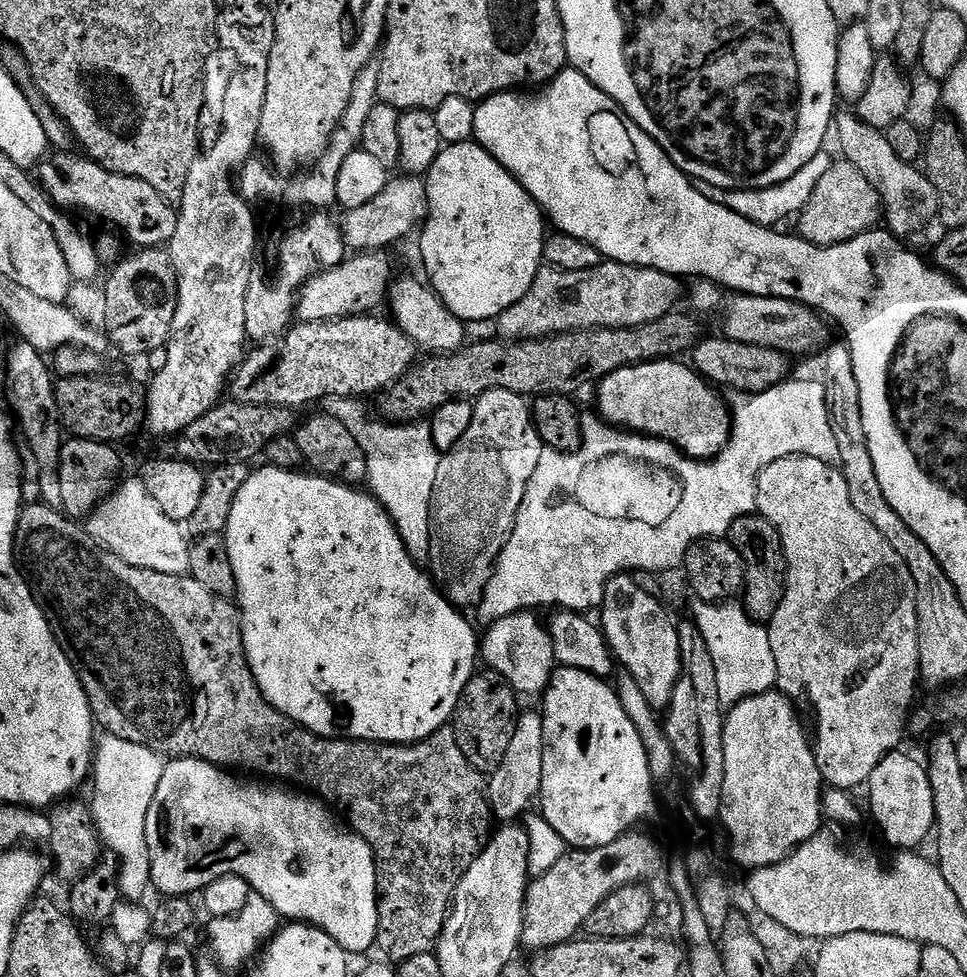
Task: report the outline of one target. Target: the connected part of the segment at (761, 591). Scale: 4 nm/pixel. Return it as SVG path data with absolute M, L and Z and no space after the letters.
M745 518L731 533L730 542L736 547L744 563L746 589L742 594L743 607L757 624L771 625L779 617L786 595L786 581L790 576L782 538L768 520Z

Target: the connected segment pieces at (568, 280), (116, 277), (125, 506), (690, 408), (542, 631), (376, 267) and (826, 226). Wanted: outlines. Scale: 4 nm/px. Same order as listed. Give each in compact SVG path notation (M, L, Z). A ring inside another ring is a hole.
M615 262L605 263L603 266L596 269L595 272L583 272L582 274L570 274L569 272L558 272L555 270L541 271L536 279L536 285L529 292L527 298L522 302L518 302L511 308L509 312L504 313L502 317L502 325L504 324L504 332L516 342L529 342L533 340L546 340L554 336L567 336L571 332L591 332L598 328L642 328L647 324L657 324L659 320L665 320L666 317L673 315L676 303L680 300L680 284L681 281L677 277L659 272L653 268L635 268L632 264L618 264Z
M149 248L135 254L113 270L103 287L107 303L104 328L111 345L122 355L148 358L161 351L171 337L178 303L178 273L172 264L171 251Z
M143 479L128 480L123 484L124 481L88 517L86 531L91 543L122 563L140 568L143 572L167 576L189 575L192 554L190 540L184 537L185 529L162 514L162 506L154 502Z
M675 359L655 360L653 364L637 364L635 368L623 368L622 370L618 370L614 374L610 374L606 379L600 381L598 391L600 391L600 412L605 416L601 417L603 417L603 419L607 421L609 425L615 426L620 430L627 430L632 434L651 436L658 440L666 440L668 443L673 444L674 447L680 449L684 455L690 456L694 460L701 462L715 461L717 457L719 457L716 455L718 455L720 451L723 453L725 449L729 447L730 441L733 439L734 421L726 400L723 400L723 398L719 396L721 393L717 391L717 389L713 387L713 385L709 383L705 377L701 376L700 373L696 371L695 367L688 365L687 368L687 366L684 365L684 362L677 362Z
M531 611L516 612L513 616L491 625L482 636L482 660L488 663L495 675L512 687L521 697L536 696L547 692L558 668L551 631Z
M383 251L356 254L351 257L353 260L349 264L340 264L337 268L329 267L321 272L320 275L313 276L311 280L303 285L298 296L299 319L305 324L323 324L349 318L364 318L375 313L372 312L375 308L380 308L383 304L385 307L390 296L390 289L394 283L394 275L392 276L391 262L384 256L387 255Z
M847 162L833 163L818 182L812 198L803 212L799 213L799 235L817 244L820 248L830 248L835 244L845 244L873 231L882 220L882 205L879 194L853 164Z

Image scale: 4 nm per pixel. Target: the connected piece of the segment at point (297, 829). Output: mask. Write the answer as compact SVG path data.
M172 760L171 763L167 765L164 769L164 773L162 774L162 778L160 779L160 791L156 794L156 803L154 805L154 824L156 824L160 829L155 829L154 832L154 839L151 841L150 844L150 851L152 854L152 883L151 887L153 889L156 888L158 891L161 892L161 897L164 898L184 898L187 897L189 894L188 892L196 892L196 894L203 893L204 888L206 886L210 886L210 882L218 882L218 878L226 878L227 876L242 876L244 877L244 881L247 884L251 884L253 893L255 895L261 896L262 898L266 898L266 902L270 902L270 906L274 906L274 910L278 913L281 918L288 922L303 922L306 924L312 925L313 928L320 928L326 934L330 934L330 938L334 938L334 942L338 942L344 948L344 951L349 954L355 954L355 952L368 952L371 950L372 947L375 946L376 940L378 944L378 937L381 935L380 931L380 889L378 887L378 873L376 870L376 856L372 853L371 846L368 845L362 837L356 835L355 832L352 831L351 827L325 801L317 798L315 795L312 794L305 794L303 791L300 790L292 790L296 792L288 793L286 789L287 787L284 786L272 786L276 788L267 788L267 783L264 782L256 782L260 784L247 784L244 780L235 780L233 773L231 771L225 770L217 765L209 764L206 760Z

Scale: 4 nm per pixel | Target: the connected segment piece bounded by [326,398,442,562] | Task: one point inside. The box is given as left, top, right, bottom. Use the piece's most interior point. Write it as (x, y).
(404, 465)

